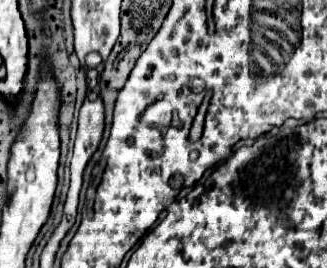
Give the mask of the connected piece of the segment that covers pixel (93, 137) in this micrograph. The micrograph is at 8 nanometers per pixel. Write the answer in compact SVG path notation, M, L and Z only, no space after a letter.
M99 98L95 102L85 100L79 112L79 130L77 130L75 150L73 150L73 160L71 160L71 186L69 186L69 194L65 202L65 210L73 210L73 220L77 216L83 170L101 144L103 128L105 128L103 100Z

